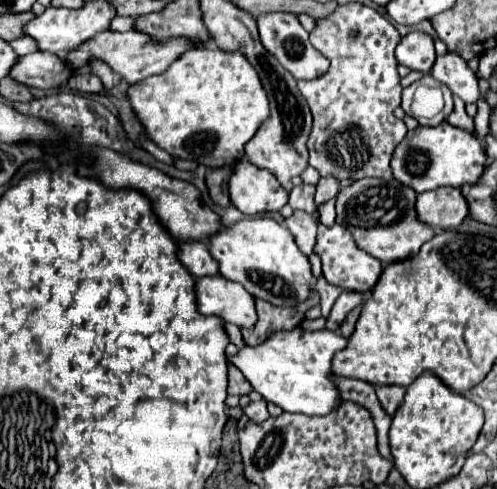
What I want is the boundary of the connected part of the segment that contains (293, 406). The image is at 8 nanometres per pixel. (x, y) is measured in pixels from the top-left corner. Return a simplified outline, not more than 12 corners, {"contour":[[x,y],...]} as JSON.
{"contour":[[326,328],[276,332],[230,358],[264,400],[326,416],[342,404]]}

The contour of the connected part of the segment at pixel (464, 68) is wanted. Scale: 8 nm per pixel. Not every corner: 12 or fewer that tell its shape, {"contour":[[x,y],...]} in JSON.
{"contour":[[448,52],[438,56],[432,76],[466,104],[480,99],[476,72]]}

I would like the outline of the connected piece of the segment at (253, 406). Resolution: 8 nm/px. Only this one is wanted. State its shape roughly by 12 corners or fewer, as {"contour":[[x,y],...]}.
{"contour":[[250,402],[244,414],[252,422],[264,422],[270,414],[266,402]]}

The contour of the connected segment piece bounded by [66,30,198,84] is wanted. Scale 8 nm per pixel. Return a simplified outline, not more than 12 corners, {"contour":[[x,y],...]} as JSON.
{"contour":[[106,30],[68,52],[74,70],[100,58],[130,84],[164,72],[190,38],[154,42]]}

